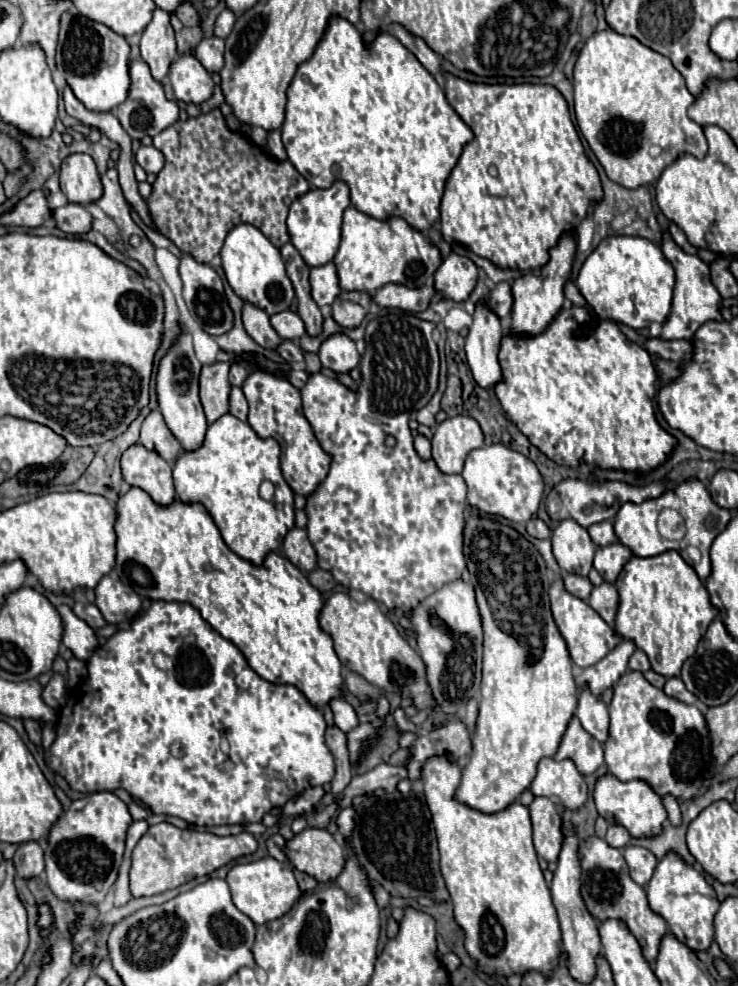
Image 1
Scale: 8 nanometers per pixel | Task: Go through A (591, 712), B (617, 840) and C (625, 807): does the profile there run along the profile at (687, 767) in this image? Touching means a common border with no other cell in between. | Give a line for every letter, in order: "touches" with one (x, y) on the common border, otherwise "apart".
A: touches (608, 724)
B: apart
C: touches (635, 779)

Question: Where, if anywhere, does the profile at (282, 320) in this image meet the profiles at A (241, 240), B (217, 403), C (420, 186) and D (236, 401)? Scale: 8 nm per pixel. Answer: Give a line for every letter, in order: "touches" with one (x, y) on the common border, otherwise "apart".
A: touches (279, 311)
B: apart
C: apart
D: apart

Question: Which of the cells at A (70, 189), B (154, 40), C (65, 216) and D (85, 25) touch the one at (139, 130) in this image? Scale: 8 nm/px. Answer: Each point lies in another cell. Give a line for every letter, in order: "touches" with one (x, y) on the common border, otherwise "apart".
A: apart
B: touches (149, 69)
C: apart
D: touches (129, 86)

